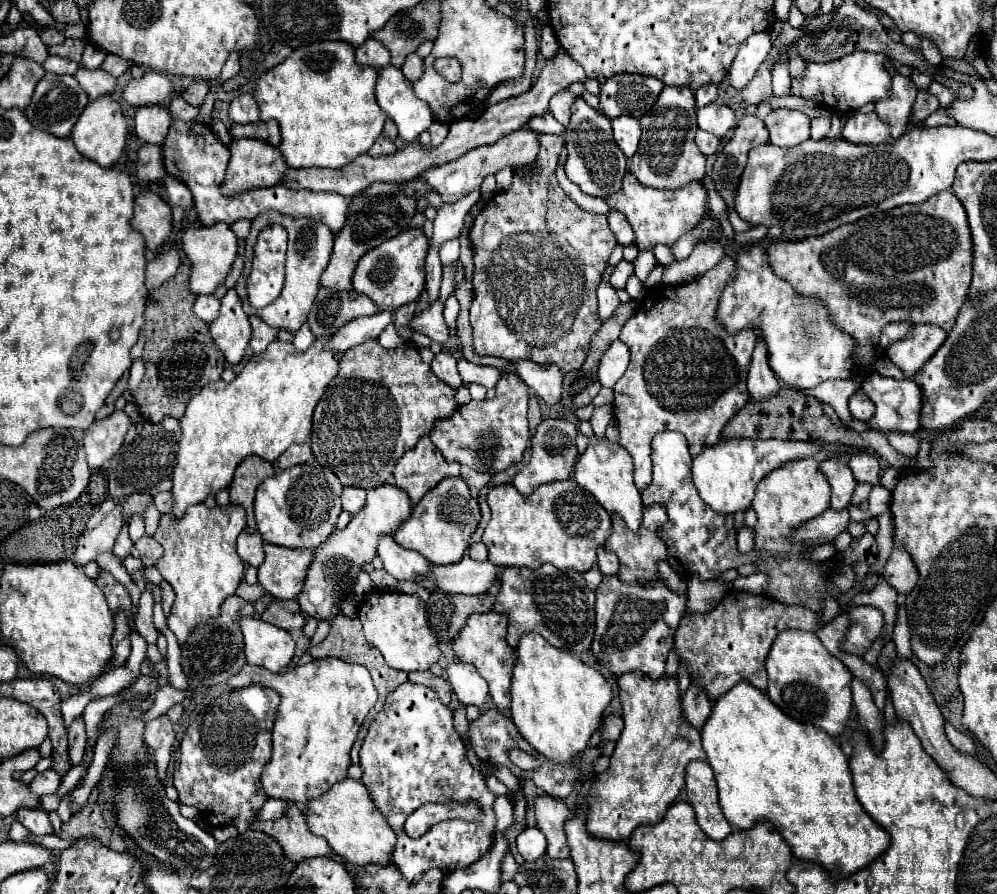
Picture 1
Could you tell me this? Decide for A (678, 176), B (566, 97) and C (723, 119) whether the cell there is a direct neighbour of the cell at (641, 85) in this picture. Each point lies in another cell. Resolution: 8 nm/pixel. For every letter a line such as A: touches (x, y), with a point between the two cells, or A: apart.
A: touches (654, 103)
B: apart
C: apart

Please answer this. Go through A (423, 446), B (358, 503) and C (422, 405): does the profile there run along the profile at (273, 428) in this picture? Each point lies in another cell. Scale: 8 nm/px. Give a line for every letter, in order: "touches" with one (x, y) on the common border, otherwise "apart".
A: apart
B: apart
C: touches (322, 397)

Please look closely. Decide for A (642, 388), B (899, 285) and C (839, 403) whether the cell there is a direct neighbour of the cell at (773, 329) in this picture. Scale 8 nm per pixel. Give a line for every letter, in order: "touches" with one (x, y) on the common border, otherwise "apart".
A: touches (719, 302)
B: touches (815, 299)
C: touches (825, 380)

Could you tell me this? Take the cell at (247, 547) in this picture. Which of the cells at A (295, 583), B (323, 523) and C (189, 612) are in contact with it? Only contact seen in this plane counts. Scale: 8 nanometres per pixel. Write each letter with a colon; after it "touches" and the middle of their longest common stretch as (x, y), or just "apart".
A: touches (264, 555)
B: touches (260, 535)
C: touches (236, 549)

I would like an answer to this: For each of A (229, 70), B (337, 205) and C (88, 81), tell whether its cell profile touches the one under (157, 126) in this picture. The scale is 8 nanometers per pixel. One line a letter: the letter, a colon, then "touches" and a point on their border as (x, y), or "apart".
A: apart
B: touches (167, 130)
C: apart

